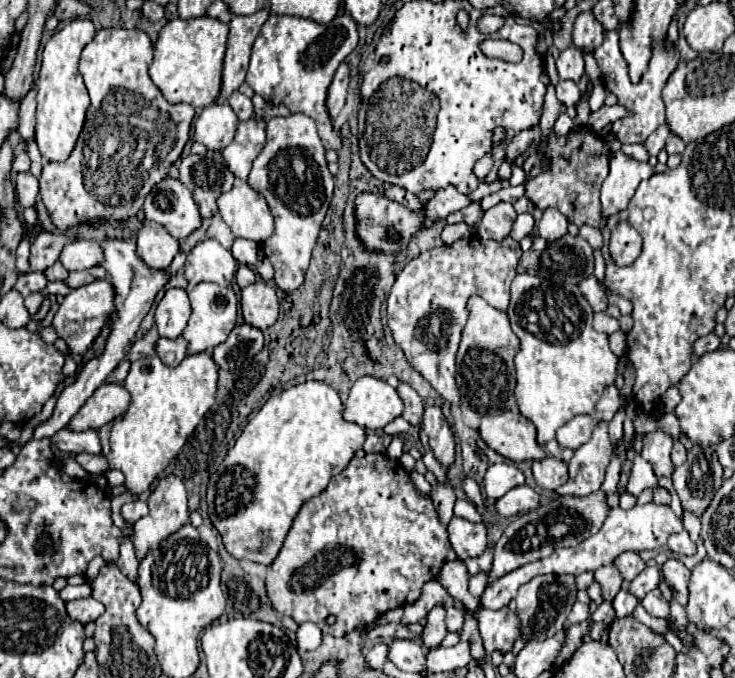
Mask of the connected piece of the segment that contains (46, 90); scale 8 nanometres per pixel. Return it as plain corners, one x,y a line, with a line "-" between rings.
75,18
71,24
57,30
43,50
43,66
37,78
37,124
35,140
41,150
41,156
47,162
63,162
69,158
77,136
85,122
85,112
89,108
89,94
83,84
83,78
77,72
79,56
83,48
93,40
95,28
87,18

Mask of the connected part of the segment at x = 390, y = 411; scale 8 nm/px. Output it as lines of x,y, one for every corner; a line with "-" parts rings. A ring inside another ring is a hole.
363,376
349,390
343,418
365,430
381,430
401,414
403,402
397,396
397,390
381,378

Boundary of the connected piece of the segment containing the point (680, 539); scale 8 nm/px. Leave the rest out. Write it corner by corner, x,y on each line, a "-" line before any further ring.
683,532
683,534
673,534
673,536
669,538
667,546
669,546
671,552
683,554
683,556
693,556
693,554
697,552
697,546
695,546
695,542
689,538
687,532

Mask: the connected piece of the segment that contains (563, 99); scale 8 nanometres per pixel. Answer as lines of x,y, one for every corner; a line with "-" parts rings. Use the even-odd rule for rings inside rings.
565,80
565,82
559,82
559,84
557,84
557,98
559,98
561,104
567,106
567,110
573,110
573,108
575,108
579,96
581,96
581,94
579,94
579,88
577,88
575,82

